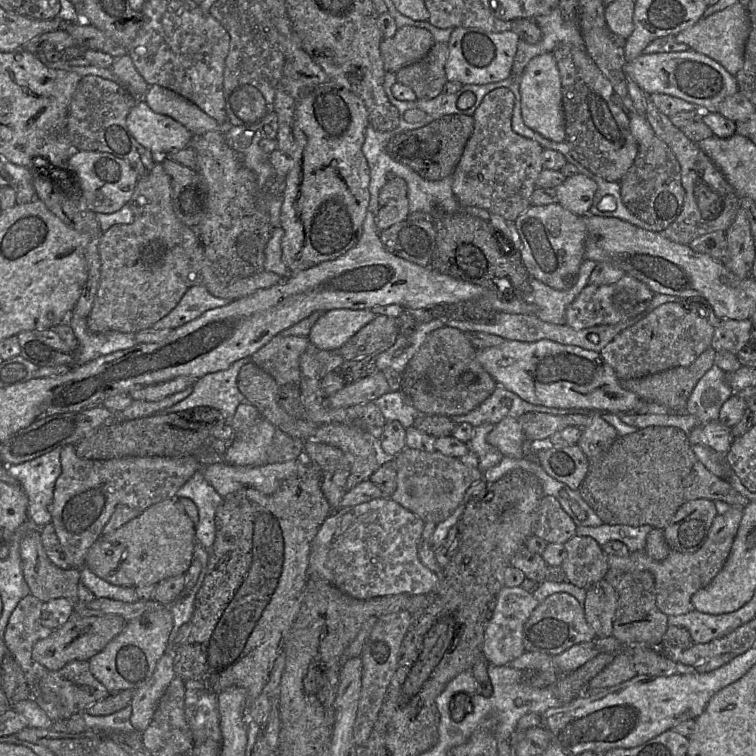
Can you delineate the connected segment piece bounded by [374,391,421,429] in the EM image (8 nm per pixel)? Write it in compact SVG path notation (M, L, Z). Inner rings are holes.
M401 391L385 393L374 402L380 408L387 422L399 421L405 429L413 426L415 419L421 414L407 401Z

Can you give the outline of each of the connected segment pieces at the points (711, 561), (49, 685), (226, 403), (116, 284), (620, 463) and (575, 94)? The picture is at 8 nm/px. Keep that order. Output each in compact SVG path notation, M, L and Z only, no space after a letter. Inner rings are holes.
M731 506L722 514L716 515L705 543L693 553L681 553L670 550L662 561L649 557L644 550L629 553L627 556L608 554L610 569L621 571L649 571L654 576L657 608L666 616L677 616L694 610L691 598L700 589L706 587L721 571L729 555L736 536L744 508Z
M74 660L60 670L48 670L39 681L39 690L43 700L56 705L62 720L82 714L88 706L110 695L107 688L91 673L89 660Z
M250 357L235 361L228 369L207 374L193 385L193 392L183 401L172 407L158 411L153 415L182 412L196 407L211 407L220 411L224 419L230 422L237 407L245 401L237 386L240 369L251 361Z
M160 157L151 171L138 179L128 205L134 214L133 223L114 225L103 232L100 239L100 284L87 318L88 328L93 333L137 333L150 328L169 314L186 291L195 285L205 286L215 297L237 300L270 288L284 279L264 269L253 276L225 281L206 257L194 230L176 217L170 177Z
M649 426L618 437L604 454L590 459L590 468L578 490L605 524L650 525L663 530L684 503L684 479L697 460L681 429Z
M558 44L553 50L560 73L565 140L571 156L582 166L606 181L619 182L638 154L629 125L628 112L614 102L611 82L586 50L572 44Z

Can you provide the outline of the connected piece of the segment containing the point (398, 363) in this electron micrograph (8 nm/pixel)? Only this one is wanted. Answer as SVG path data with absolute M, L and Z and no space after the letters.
M441 319L418 323L412 334L399 334L396 342L384 352L376 355L377 370L392 368L403 373L410 359L418 352L428 336L436 329L447 326Z

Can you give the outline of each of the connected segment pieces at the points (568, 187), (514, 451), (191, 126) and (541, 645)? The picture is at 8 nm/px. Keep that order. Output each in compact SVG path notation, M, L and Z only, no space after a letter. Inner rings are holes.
M581 173L566 177L556 189L558 203L578 216L589 214L597 183Z
M505 417L487 435L487 442L501 451L504 457L534 457L533 444L527 440L518 420Z
M159 85L148 88L143 101L155 113L166 115L182 124L193 135L219 131L219 123L198 106L174 91Z
M559 592L540 602L531 613L524 626L523 643L526 652L555 656L574 645L589 642L595 638L596 634L586 620L583 605L571 594Z

